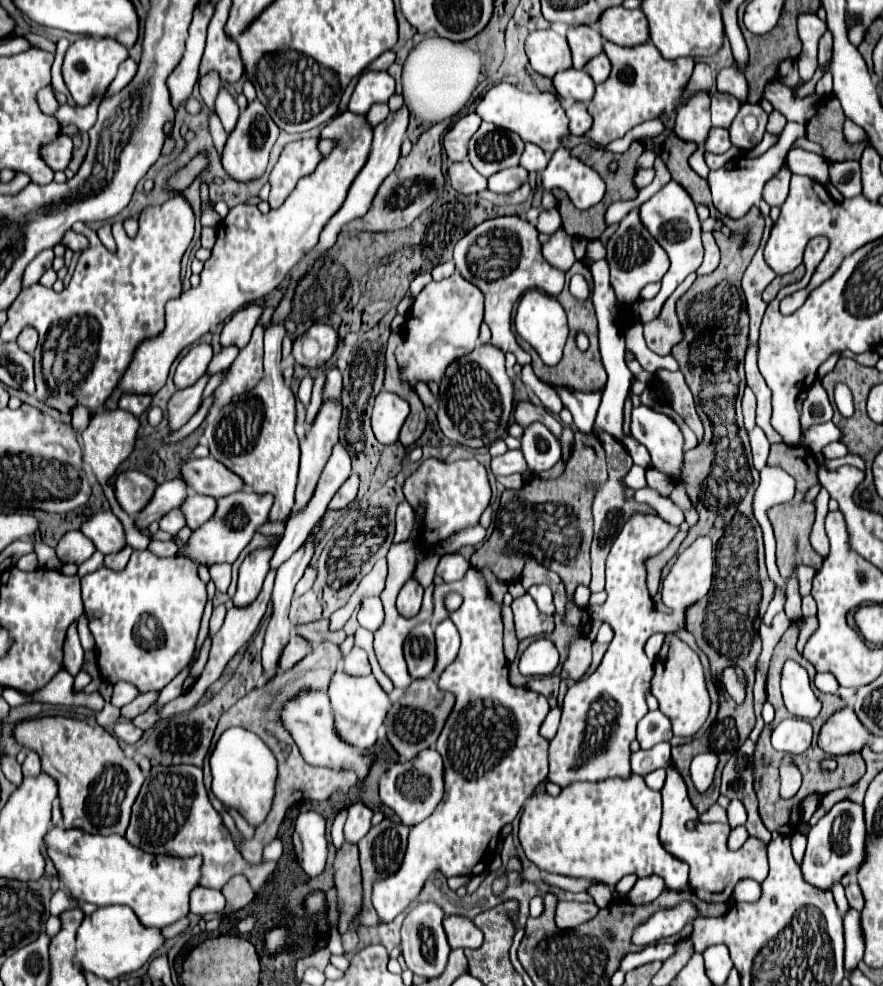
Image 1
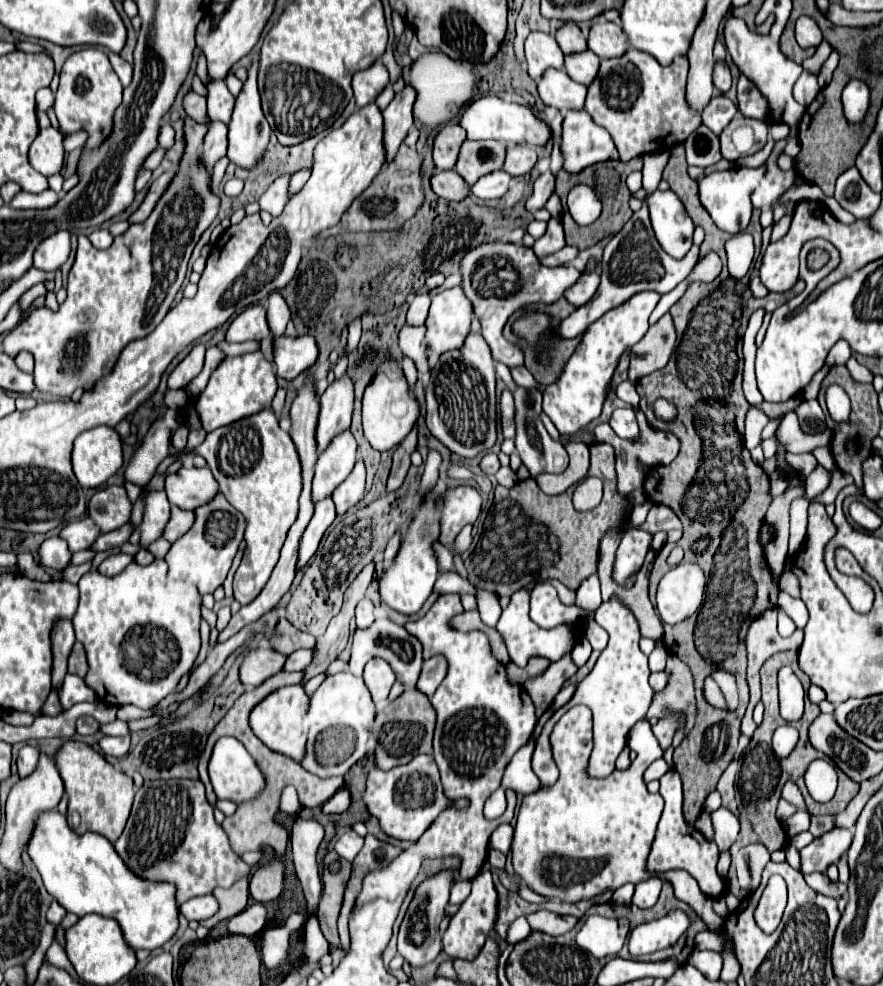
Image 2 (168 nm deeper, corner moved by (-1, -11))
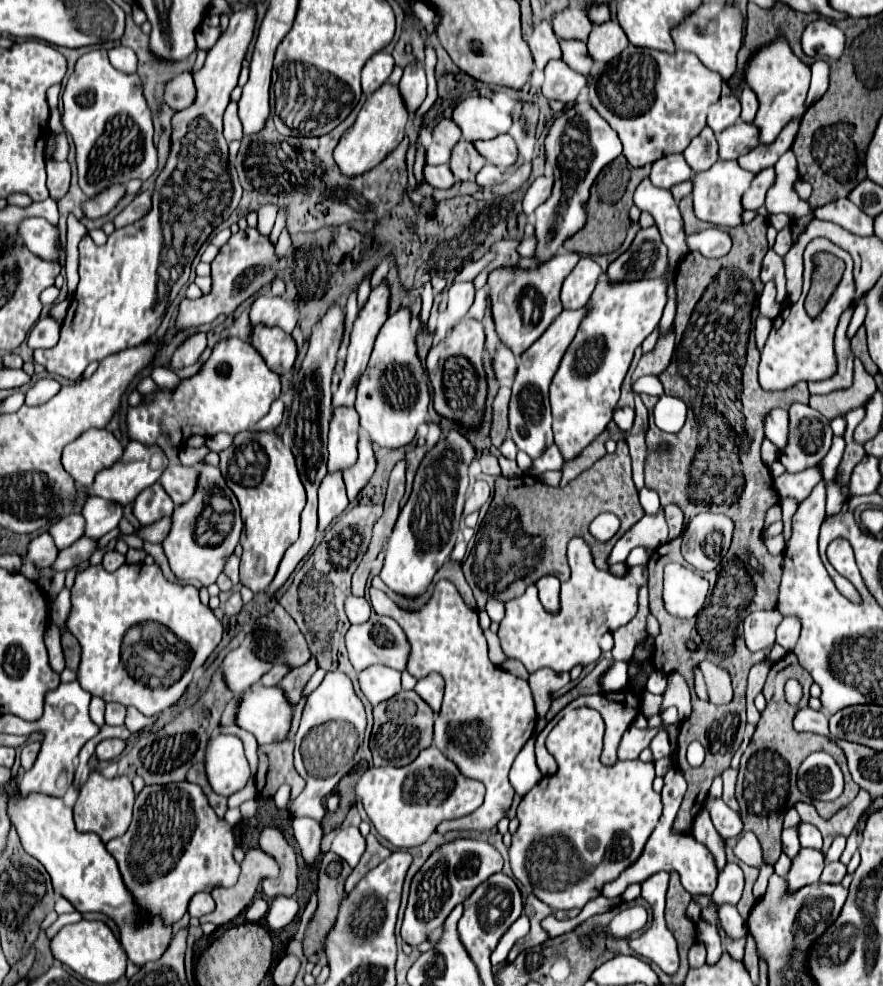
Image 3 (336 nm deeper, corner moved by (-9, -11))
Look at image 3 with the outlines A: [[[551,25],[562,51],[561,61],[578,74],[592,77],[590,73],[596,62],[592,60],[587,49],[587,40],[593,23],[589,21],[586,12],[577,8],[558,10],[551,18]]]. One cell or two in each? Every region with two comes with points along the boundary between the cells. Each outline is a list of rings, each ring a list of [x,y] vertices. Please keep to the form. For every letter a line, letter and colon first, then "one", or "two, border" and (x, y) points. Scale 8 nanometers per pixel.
A: two, border (559, 39), (577, 38), (586, 42)

